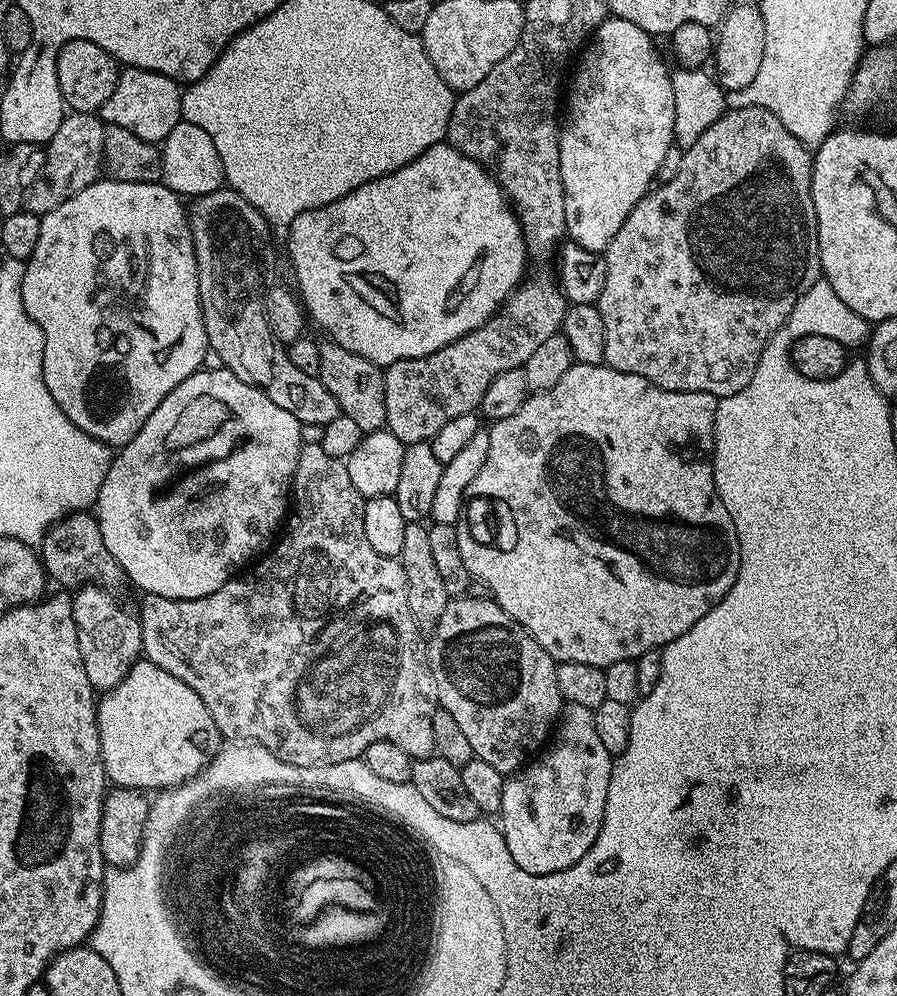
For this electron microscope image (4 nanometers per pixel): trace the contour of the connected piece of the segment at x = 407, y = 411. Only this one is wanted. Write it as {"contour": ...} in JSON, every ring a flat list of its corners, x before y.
{"contour":[[529,275,527,278,521,280,520,285,513,290,512,295,500,305,500,309,496,311,486,323,482,326,478,326,478,330,470,330,470,334,458,338,450,346,442,346,442,350,434,350,434,354,426,354,422,358,399,360,398,362,387,365,387,367,383,369,384,385,386,386,386,428,387,431,394,434,394,438,398,438,406,446,431,441,432,437,438,434,438,430,442,426,446,426,446,422,450,422,450,418,458,418,458,414,476,412,480,407,482,394,486,394,486,386,490,386,490,382,494,382,494,378,498,378,498,374,506,374,506,370,523,368,526,358,530,358,530,354,534,354,534,349,537,348,541,342,546,342,546,338,550,338,560,332,560,323,564,320,564,315,570,303,569,300,564,297,559,283,557,283,553,277,551,280,548,276,531,276,532,275]]}

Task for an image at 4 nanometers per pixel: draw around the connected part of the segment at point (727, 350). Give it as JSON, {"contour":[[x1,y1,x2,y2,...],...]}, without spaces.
{"contour":[[758,106,728,108,702,133,701,137,692,146,683,149,683,156,677,176,671,178,667,183,661,183,659,187,649,191,648,195,643,196,638,201,634,206,634,210,630,210,626,222,622,222,622,230,618,230,618,234,614,234,614,238,608,243,607,248,602,253,604,265,606,266,606,282,602,282,602,290,600,291,599,298,596,299,595,306,602,314,602,330,606,330,604,363,609,368,622,370,626,374,638,374,642,378,654,382,654,386,665,388,666,390,674,390,675,392,705,392,706,394,714,394,718,398,729,396,746,387,750,382,750,378,754,378,754,370,762,358,762,350,766,350,766,342,774,333,783,329,786,318,794,310,798,298,802,298,802,294,806,294,806,290,810,290,810,286,814,286,816,281,821,279,822,276,820,270,820,251,818,250,818,226,816,225,816,211,814,210,814,198,812,197,812,157,813,153,810,151,809,145,802,143,798,138,794,138,794,134,790,134,790,130,786,130,786,126,782,126,782,122,777,116,770,114,770,110,759,108]]}

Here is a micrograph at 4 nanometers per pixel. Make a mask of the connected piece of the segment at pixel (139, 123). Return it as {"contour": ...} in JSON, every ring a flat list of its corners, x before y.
{"contour":[[125,67,120,73,114,94,106,98,98,115,105,125,122,126,122,130,130,130,130,134,138,134,138,138,159,145,168,137,170,130,182,122,181,95,181,85,168,76,141,68]]}

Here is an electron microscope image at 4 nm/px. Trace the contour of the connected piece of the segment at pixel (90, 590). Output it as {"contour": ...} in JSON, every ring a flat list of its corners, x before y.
{"contour":[[85,586,72,596,72,609,74,610,74,626,78,630,78,650,82,650,82,666,86,666,86,678,90,678,90,686,94,690,106,693,126,678,126,674,141,659,144,643,142,642,142,630,140,618,135,611,123,608,112,597,109,589,99,586]]}

